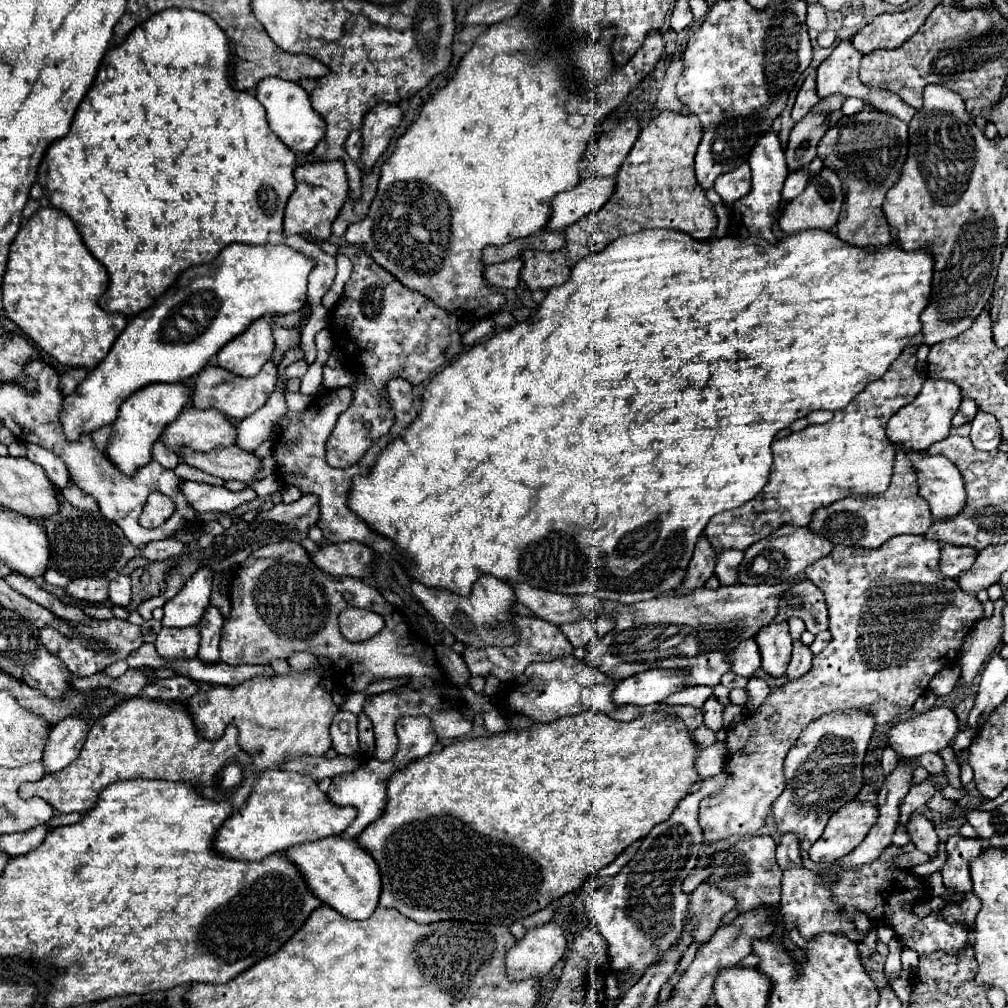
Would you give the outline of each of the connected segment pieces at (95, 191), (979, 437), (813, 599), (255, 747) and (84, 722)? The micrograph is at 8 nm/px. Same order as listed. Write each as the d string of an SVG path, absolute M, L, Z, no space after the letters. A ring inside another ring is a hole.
M164 9L162 13L156 13L142 27L134 29L134 33L130 33L122 45L110 49L104 55L96 83L90 89L90 93L86 95L86 99L80 103L68 135L54 141L48 147L48 151L40 163L38 183L44 187L48 201L52 203L52 207L62 209L70 215L70 219L80 229L80 235L82 235L86 247L90 249L90 253L108 271L110 285L98 301L98 305L102 305L102 309L108 313L122 313L126 317L134 317L134 315L142 313L144 309L148 309L148 305L152 305L152 301L156 301L156 297L160 297L160 293L164 293L164 289L170 289L176 283L176 279L182 271L186 271L188 267L194 267L194 265L212 263L218 257L218 253L230 243L252 243L252 245L286 243L286 245L310 255L318 263L318 267L314 267L314 273L310 273L310 283L308 283L310 305L320 305L320 299L330 289L330 285L336 277L336 259L332 255L324 253L318 245L304 241L300 235L286 237L282 233L284 207L296 187L296 181L292 175L296 155L270 131L270 127L266 123L266 113L264 113L264 107L260 105L260 101L246 91L236 91L230 87L228 65L226 65L228 55L230 55L228 37L204 13L198 13L192 9Z
M978 409L976 417L972 419L972 443L976 449L982 451L992 451L998 449L1002 435L1000 435L1000 423L996 421L996 417L992 417L990 413L984 413Z
M804 575L796 577L780 595L780 607L774 621L788 621L790 617L800 617L812 635L828 629L828 609L824 593Z
M296 673L290 675L276 675L272 679L258 677L252 681L246 681L238 687L224 687L216 685L210 691L198 691L190 699L184 701L186 709L190 711L190 717L194 725L198 727L198 735L204 739L220 739L226 725L238 727L238 745L242 751L250 753L254 759L254 771L262 773L266 769L274 769L290 759L310 755L310 757L322 757L330 747L330 723L332 717L340 711L338 705L332 701L332 695L320 687L320 675L318 673Z
M68 717L52 727L48 745L44 747L44 769L46 773L56 773L64 769L68 763L72 763L88 735L88 729L92 727L92 721L86 717Z

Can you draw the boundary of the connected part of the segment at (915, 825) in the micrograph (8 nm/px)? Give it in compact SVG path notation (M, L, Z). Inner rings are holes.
M912 815L906 829L908 829L908 835L910 835L912 843L916 845L916 849L926 853L930 859L934 859L938 855L940 839L938 839L932 823L924 815Z

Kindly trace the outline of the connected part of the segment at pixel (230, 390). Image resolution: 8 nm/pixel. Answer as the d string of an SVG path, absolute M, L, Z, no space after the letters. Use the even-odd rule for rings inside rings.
M268 361L262 367L262 371L252 379L232 375L230 371L226 371L222 367L204 367L196 379L192 405L198 409L214 407L214 409L222 411L226 417L230 417L234 421L242 421L244 417L250 417L260 407L264 407L264 403L266 403L266 399L274 387L276 387L276 365L272 361Z

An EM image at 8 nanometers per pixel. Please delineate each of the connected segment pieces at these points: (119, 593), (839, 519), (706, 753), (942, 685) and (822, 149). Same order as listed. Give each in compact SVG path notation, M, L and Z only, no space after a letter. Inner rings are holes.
M118 575L112 583L110 583L110 601L118 607L128 607L132 599L132 591L130 591L130 577L128 575Z
M900 449L896 451L896 465L892 483L886 493L882 495L858 495L858 497L846 497L842 501L836 501L824 509L818 509L816 515L810 521L810 527L814 533L820 533L822 537L830 539L834 545L850 545L850 547L868 547L878 549L888 539L910 533L910 535L924 535L932 525L932 513L928 507L928 501L924 501L918 495L918 481L916 481L916 469L908 461L906 453Z
M718 741L716 745L710 745L708 749L704 749L700 753L700 757L696 759L696 771L698 771L698 781L692 783L692 787L688 789L688 793L694 793L696 789L700 789L700 781L706 781L708 777L714 777L716 773L722 771L722 759L724 759L724 751L726 743Z
M952 665L952 667L944 667L940 673L936 673L936 677L930 681L928 689L934 693L934 695L948 695L954 687L956 687L956 681L960 679L960 667L958 665Z
M872 105L846 119L846 123L872 125L832 125L818 145L818 157L824 167L834 169L842 181L844 207L836 235L848 245L876 251L892 243L890 227L882 221L882 203L886 191L900 179L904 157L908 157L908 125L890 113L874 109Z

